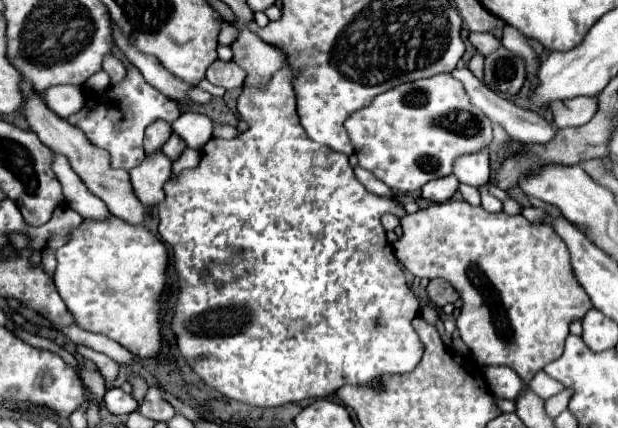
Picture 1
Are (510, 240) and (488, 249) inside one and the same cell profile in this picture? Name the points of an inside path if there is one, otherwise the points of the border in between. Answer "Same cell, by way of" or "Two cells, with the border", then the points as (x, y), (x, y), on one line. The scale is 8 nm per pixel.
Same cell, by way of (488, 246)

